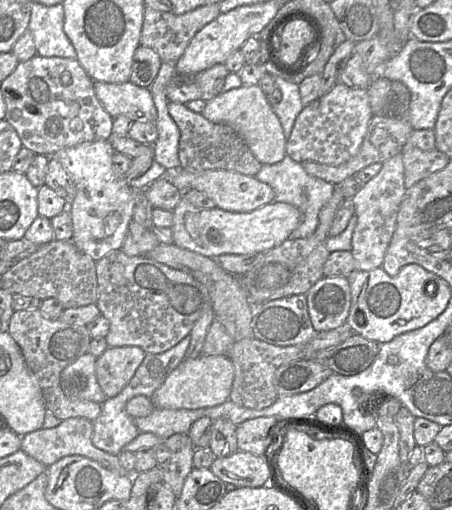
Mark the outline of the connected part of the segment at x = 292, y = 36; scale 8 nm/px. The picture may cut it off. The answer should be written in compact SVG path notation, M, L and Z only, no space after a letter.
M305 16L291 18L283 27L281 47L278 57L284 63L293 63L307 52L306 44L312 37L312 31Z

